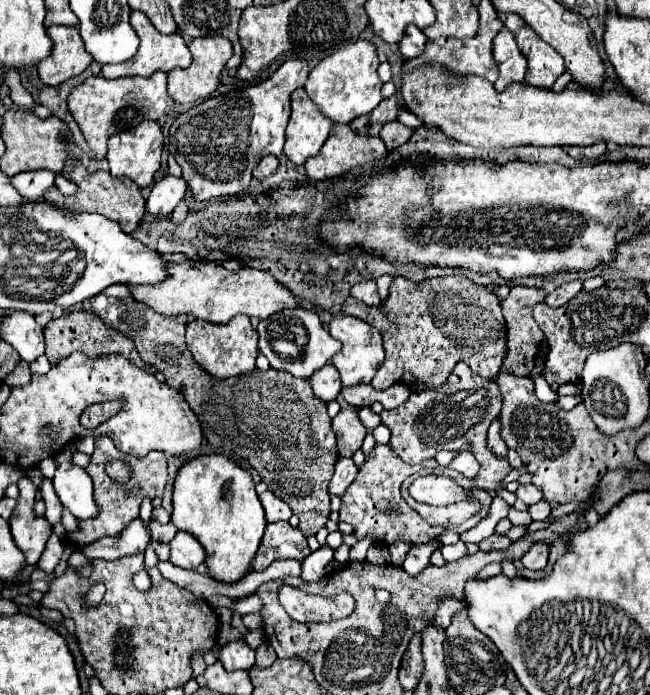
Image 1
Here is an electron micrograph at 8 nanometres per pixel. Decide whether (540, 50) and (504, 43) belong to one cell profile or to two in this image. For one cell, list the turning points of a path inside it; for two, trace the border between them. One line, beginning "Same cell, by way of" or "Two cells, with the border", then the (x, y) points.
Two cells, with the border (504, 27), (507, 27), (514, 34), (518, 47), (528, 60), (525, 82)

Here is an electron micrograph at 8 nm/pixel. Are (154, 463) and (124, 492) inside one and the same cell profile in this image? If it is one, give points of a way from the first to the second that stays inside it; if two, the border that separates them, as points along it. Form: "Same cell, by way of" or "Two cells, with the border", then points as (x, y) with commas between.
Same cell, by way of (139, 477)

